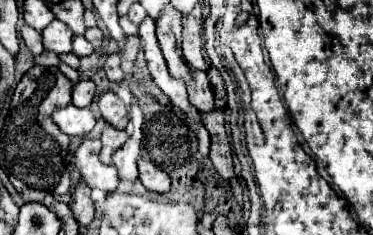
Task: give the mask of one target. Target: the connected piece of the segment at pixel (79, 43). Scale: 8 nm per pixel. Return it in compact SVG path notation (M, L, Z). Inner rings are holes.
M74 36L74 54L76 56L86 56L86 54L90 54L94 48L88 44L88 40L84 38L84 36Z

